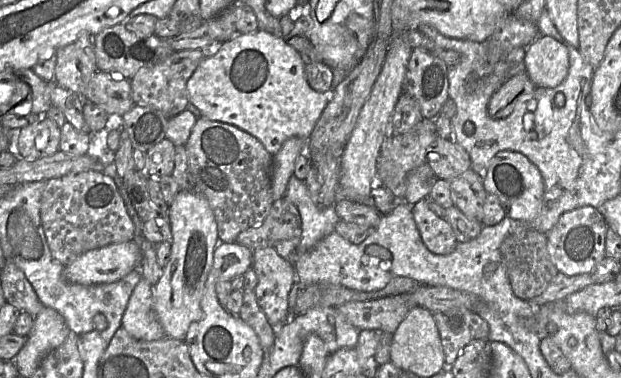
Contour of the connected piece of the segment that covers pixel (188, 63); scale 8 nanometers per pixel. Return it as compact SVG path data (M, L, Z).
M200 49L180 50L173 52L159 64L140 69L132 79L129 79L134 102L158 109L168 119L184 111L190 102L187 81L204 58L205 55Z

